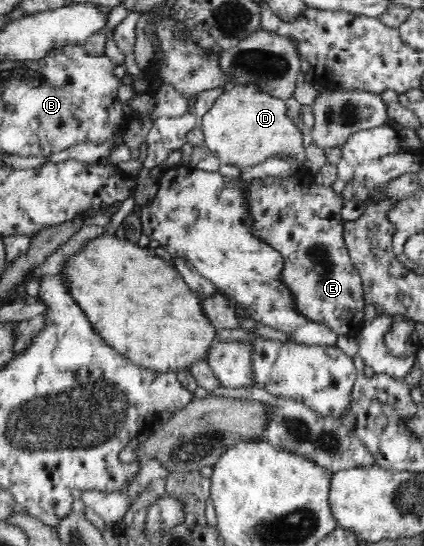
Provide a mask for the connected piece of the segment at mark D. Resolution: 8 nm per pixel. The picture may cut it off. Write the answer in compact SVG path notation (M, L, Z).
M253 84L230 85L199 118L205 135L204 145L220 163L227 165L247 167L273 158L305 164L302 133L293 118L286 115L287 111L285 101L263 93Z

